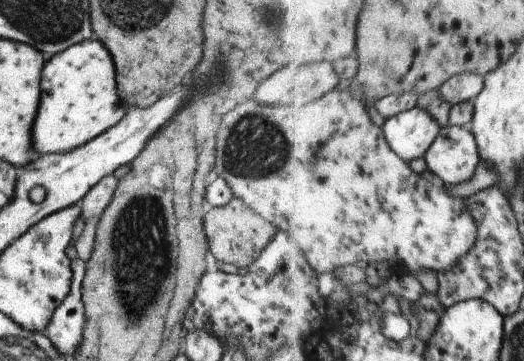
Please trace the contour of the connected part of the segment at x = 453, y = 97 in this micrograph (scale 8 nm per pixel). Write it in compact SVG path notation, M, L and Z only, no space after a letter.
M465 72L456 75L443 84L440 91L445 97L445 101L449 101L454 106L458 103L465 103L476 100L483 93L483 89L487 87L487 77L481 73Z

